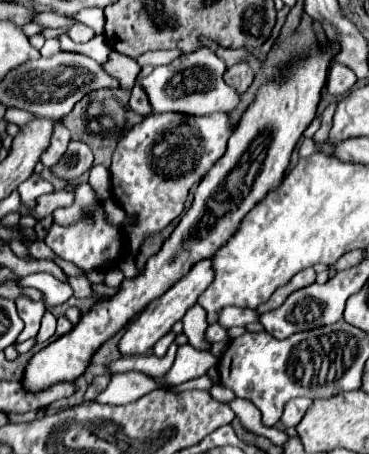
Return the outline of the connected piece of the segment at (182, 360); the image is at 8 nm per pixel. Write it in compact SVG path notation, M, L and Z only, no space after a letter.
M180 345L172 369L164 377L154 377L158 385L180 385L184 381L202 377L216 365L216 357L208 351L198 351L192 345Z

